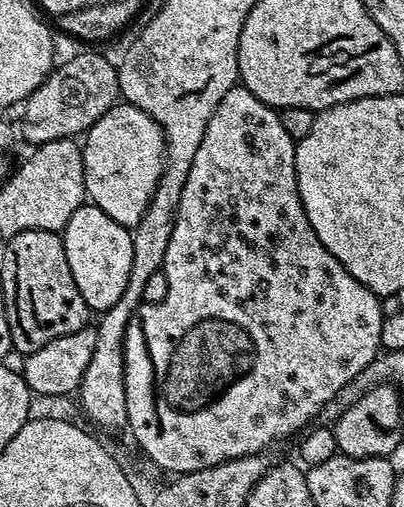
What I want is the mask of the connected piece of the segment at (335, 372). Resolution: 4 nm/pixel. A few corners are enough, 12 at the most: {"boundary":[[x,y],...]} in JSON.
{"boundary":[[246,88],[126,327],[128,432],[199,472],[380,355]]}

